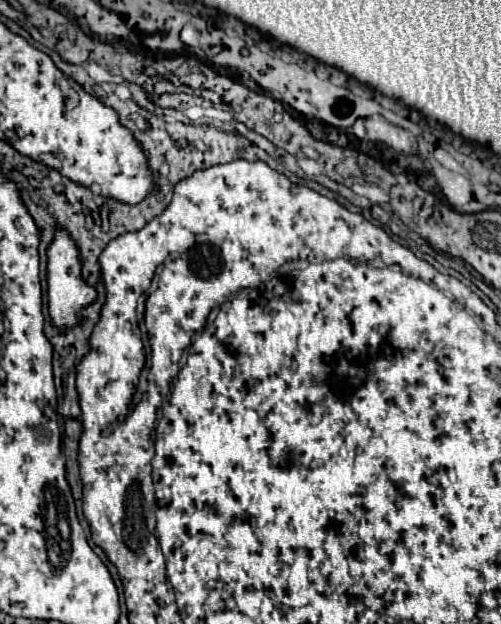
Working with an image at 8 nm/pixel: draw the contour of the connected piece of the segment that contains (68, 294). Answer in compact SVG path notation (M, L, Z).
M56 232L56 240L48 248L48 310L52 322L58 328L74 326L78 322L78 310L96 300L96 290L80 280L80 252L68 232Z

